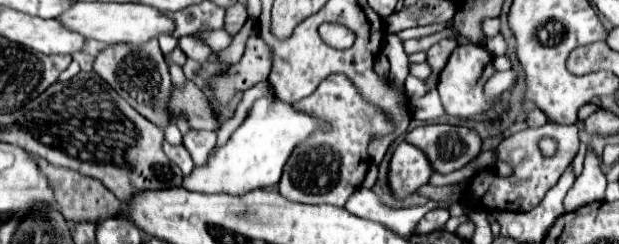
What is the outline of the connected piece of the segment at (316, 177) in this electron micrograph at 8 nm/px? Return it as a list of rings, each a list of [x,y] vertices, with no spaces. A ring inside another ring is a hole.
[[[329,75],[325,77],[315,93],[305,97],[303,101],[295,103],[295,109],[303,109],[313,117],[323,117],[331,131],[311,133],[295,153],[287,159],[283,167],[283,177],[279,181],[279,193],[295,203],[329,203],[343,207],[351,193],[355,193],[369,169],[369,153],[367,145],[375,135],[385,135],[391,131],[391,123],[385,115],[359,99],[359,91],[343,77],[343,75]]]

